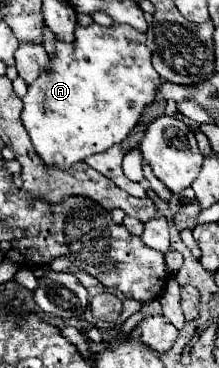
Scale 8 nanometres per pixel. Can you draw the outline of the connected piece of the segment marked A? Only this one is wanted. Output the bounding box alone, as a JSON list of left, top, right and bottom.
[23,23,161,171]

